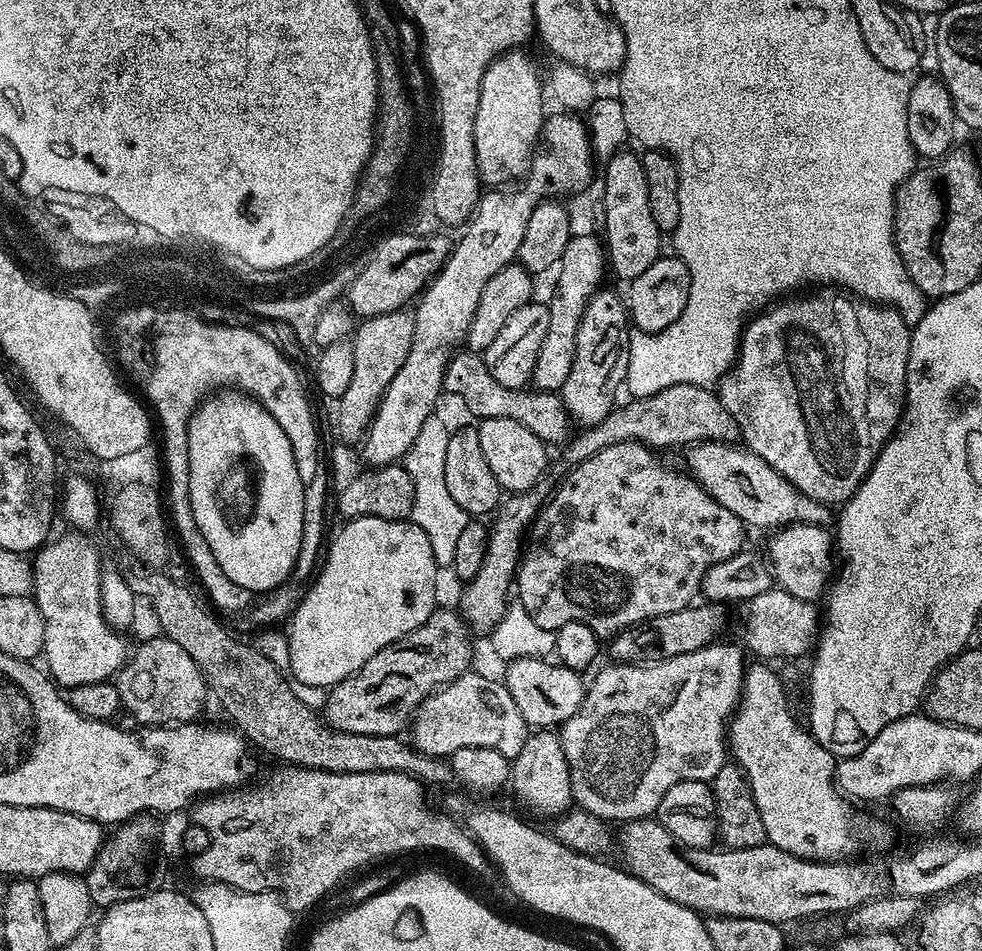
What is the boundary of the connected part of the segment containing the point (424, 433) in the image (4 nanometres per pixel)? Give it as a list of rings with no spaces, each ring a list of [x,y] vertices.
[[[433,414],[422,422],[422,430],[418,430],[418,438],[409,446],[405,453],[402,466],[406,474],[410,474],[410,482],[414,482],[414,506],[410,517],[411,523],[417,524],[430,538],[430,550],[434,550],[437,565],[451,565],[454,549],[462,530],[466,530],[470,519],[468,513],[450,498],[450,490],[446,490],[446,442],[450,431],[449,425],[444,425]]]

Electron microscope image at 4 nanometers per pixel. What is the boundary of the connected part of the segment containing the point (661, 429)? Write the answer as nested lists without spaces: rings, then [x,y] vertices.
[[[703,384],[670,386],[666,390],[658,390],[658,394],[653,396],[641,396],[629,401],[625,408],[613,408],[610,414],[606,414],[606,418],[602,418],[602,422],[584,428],[577,440],[571,439],[564,448],[568,448],[564,452],[565,458],[577,465],[586,457],[598,454],[598,450],[623,440],[637,440],[654,450],[661,450],[676,448],[679,444],[702,444],[705,440],[732,442],[740,434],[740,428],[734,422],[730,410],[722,406],[719,395]]]

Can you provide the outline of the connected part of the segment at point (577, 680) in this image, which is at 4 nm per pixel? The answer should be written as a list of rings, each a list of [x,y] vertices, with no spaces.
[[[518,658],[505,668],[508,669],[502,675],[502,682],[507,686],[510,698],[514,698],[514,706],[518,706],[522,718],[533,729],[555,729],[565,724],[582,706],[586,691],[585,677],[562,663],[548,658]]]

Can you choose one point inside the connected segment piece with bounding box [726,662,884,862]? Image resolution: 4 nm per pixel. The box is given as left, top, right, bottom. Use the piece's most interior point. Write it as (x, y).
(793, 778)

